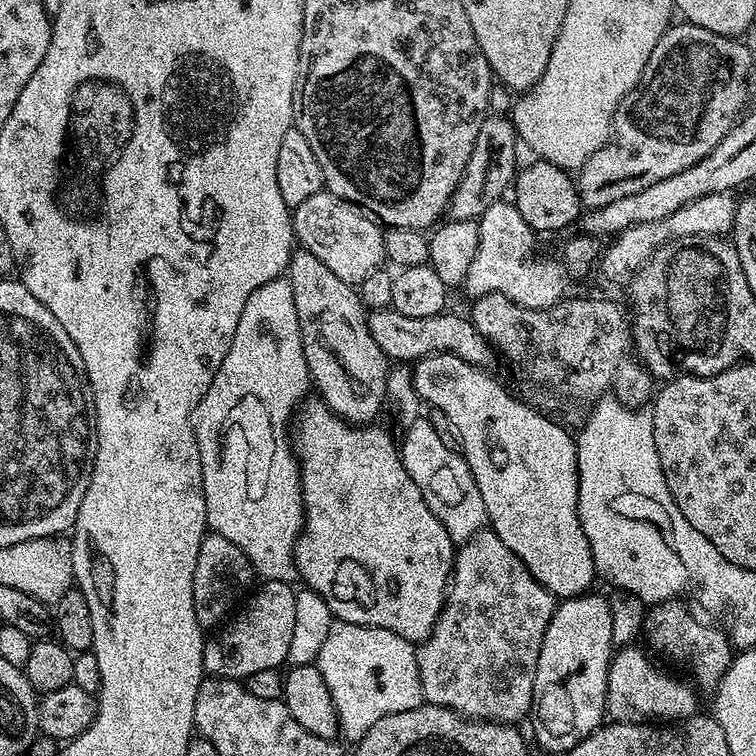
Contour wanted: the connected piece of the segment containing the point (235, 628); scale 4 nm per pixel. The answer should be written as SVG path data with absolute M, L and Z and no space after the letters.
M264 580L261 585L256 596L247 597L248 605L246 600L243 607L219 631L212 634L217 636L207 637L204 646L204 671L209 677L243 682L258 670L279 669L280 663L283 665L287 661L290 638L294 634L297 589L287 580Z

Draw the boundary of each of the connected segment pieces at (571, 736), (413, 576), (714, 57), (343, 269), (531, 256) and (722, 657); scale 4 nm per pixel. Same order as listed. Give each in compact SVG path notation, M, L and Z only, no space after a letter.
M592 595L561 599L542 638L532 712L536 716L536 740L548 752L568 753L580 740L601 727L606 716L608 668L614 655L610 603Z
M309 399L294 416L294 451L300 466L300 484L304 488L304 528L300 532L294 550L297 577L301 581L304 579L308 583L305 585L324 599L326 606L330 606L332 615L337 621L390 630L394 634L406 638L412 645L419 645L427 640L434 630L436 620L444 608L446 593L450 588L454 563L454 545L450 534L446 534L446 526L442 526L442 522L438 522L438 518L432 513L430 506L426 506L426 498L422 498L422 490L418 490L418 486L414 486L410 474L406 474L406 466L400 460L397 441L395 439L392 441L392 436L386 429L376 428L377 426L349 424L342 417L335 416L325 406L323 400L312 399Z
M687 22L679 23L673 23L664 31L662 38L658 38L658 46L654 46L640 80L624 95L622 102L616 107L616 113L612 115L614 131L611 133L608 143L603 144L594 154L590 154L590 158L586 158L586 162L578 169L578 175L575 177L576 193L579 194L580 203L585 209L601 208L610 202L618 202L618 198L638 194L642 190L646 190L646 186L654 186L654 182L662 182L664 178L670 178L670 174L678 174L680 170L694 166L694 162L702 162L702 158L706 158L706 154L710 154L710 150L714 150L714 146L718 146L718 142L722 142L724 135L736 125L736 121L745 111L744 100L749 99L748 81L753 75L752 60L754 60L753 53L748 51L747 43L730 36L719 36L710 30L702 30L702 26L694 26Z
M322 190L306 202L295 205L292 212L292 231L299 247L314 254L330 269L330 274L338 274L342 282L358 286L366 274L385 263L385 229L373 220L367 212L360 211L355 204L338 198L334 193Z
M497 202L480 215L478 254L470 262L470 272L462 285L469 297L501 292L514 302L527 308L549 308L565 299L564 280L566 273L559 263L536 256L536 240L531 226L518 214L515 203Z
M674 599L651 605L644 617L643 639L648 639L647 647L657 657L665 656L672 664L685 664L689 672L687 675L697 689L715 690L728 667L732 665L734 645L727 631L719 632L718 629L695 620L688 613L687 606L680 603L684 602Z

